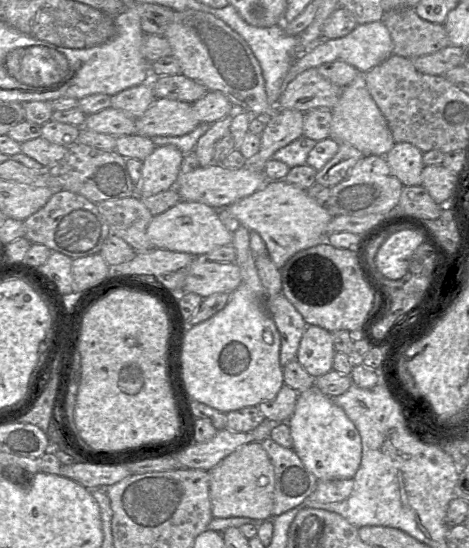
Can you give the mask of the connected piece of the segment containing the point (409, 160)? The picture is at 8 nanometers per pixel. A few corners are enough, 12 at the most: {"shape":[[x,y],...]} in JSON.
{"shape":[[395,143],[385,155],[405,187],[421,186],[423,152]]}

